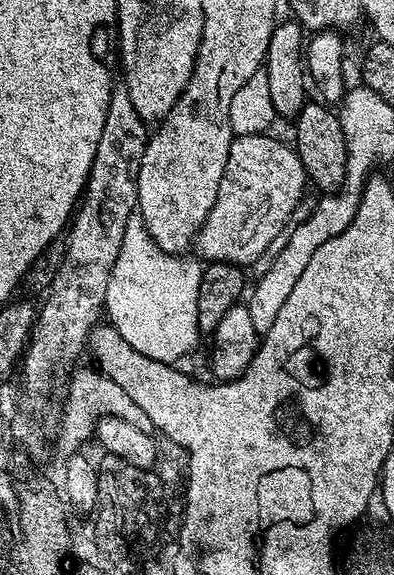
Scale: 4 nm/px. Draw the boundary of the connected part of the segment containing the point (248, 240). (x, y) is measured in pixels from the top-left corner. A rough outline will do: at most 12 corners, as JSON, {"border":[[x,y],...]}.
{"border":[[237,136],[198,230],[210,263],[252,265],[308,188],[297,150]]}

